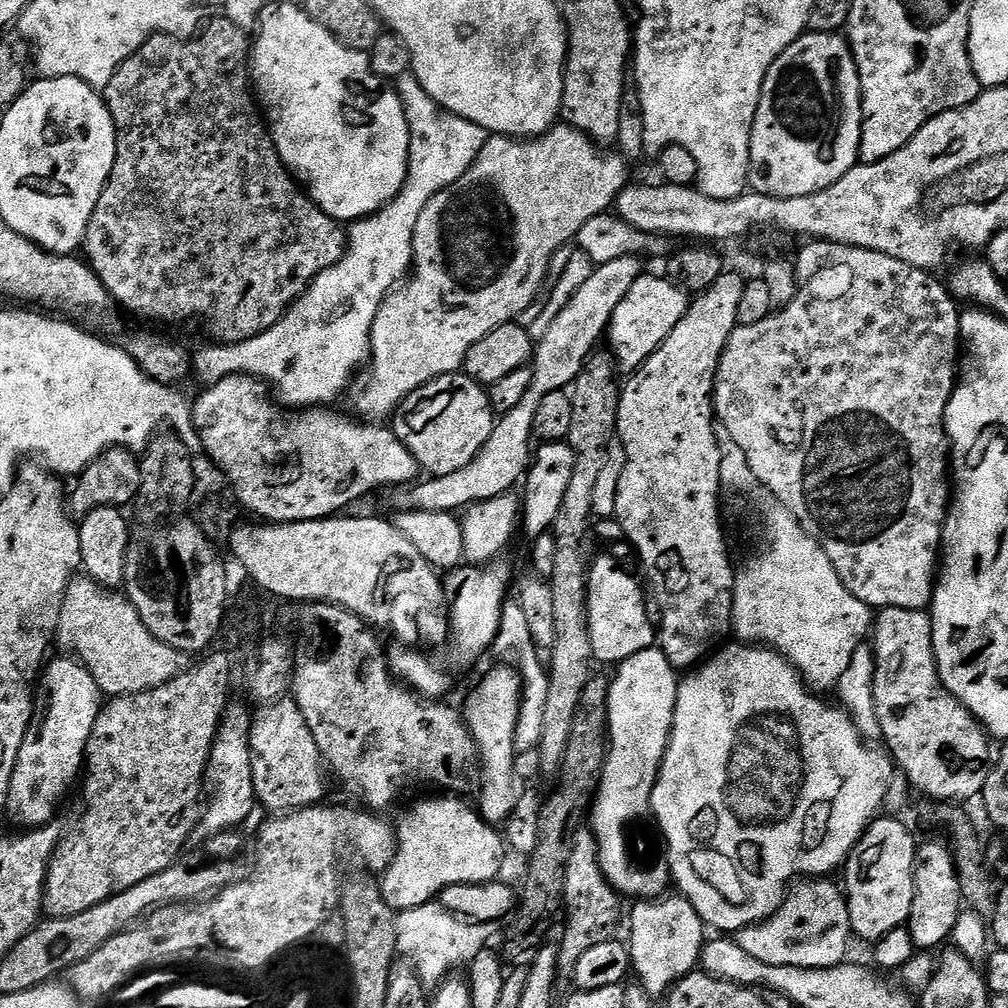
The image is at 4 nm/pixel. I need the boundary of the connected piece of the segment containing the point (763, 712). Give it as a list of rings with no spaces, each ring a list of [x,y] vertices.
[[[747,642],[735,643],[725,643],[719,650],[713,651],[699,667],[685,675],[688,676],[685,680],[683,677],[679,681],[668,749],[660,764],[656,784],[652,787],[652,814],[656,817],[668,854],[667,869],[671,879],[680,887],[677,888],[679,895],[688,900],[694,910],[698,910],[705,925],[709,929],[720,928],[716,930],[724,934],[735,934],[749,924],[759,923],[772,916],[780,908],[786,889],[797,878],[824,878],[832,874],[828,872],[835,868],[837,871],[852,853],[853,846],[860,841],[864,829],[877,819],[879,812],[876,811],[885,807],[888,784],[892,781],[894,771],[893,761],[887,751],[869,746],[847,711],[835,703],[827,704],[820,697],[823,695],[814,694],[786,657],[763,646]]]

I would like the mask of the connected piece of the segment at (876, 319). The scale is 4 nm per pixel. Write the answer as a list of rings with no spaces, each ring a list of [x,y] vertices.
[[[817,240],[805,244],[808,245],[797,256],[794,256],[798,287],[792,301],[785,308],[773,311],[771,316],[762,318],[762,322],[754,322],[754,326],[738,326],[730,334],[728,344],[725,345],[724,352],[720,355],[720,361],[716,367],[716,381],[712,386],[714,416],[719,427],[720,424],[724,427],[725,434],[729,436],[727,439],[736,444],[742,454],[745,455],[745,464],[751,466],[752,472],[756,476],[757,485],[763,486],[765,484],[773,492],[769,493],[774,497],[776,503],[782,505],[786,510],[790,510],[790,514],[802,526],[802,530],[806,530],[806,534],[810,534],[810,538],[814,538],[814,542],[818,542],[818,546],[822,546],[822,550],[826,550],[826,558],[830,558],[834,570],[838,570],[838,578],[844,583],[846,590],[850,590],[850,594],[854,594],[854,598],[866,602],[869,608],[873,610],[882,608],[924,610],[931,605],[932,594],[938,579],[938,557],[942,552],[944,519],[948,517],[948,505],[950,503],[950,441],[947,432],[944,431],[944,415],[946,414],[948,400],[952,397],[952,390],[956,387],[958,379],[958,353],[962,348],[960,338],[961,309],[958,307],[957,301],[950,295],[947,287],[941,281],[939,284],[932,277],[935,275],[931,271],[915,268],[898,258],[890,258],[890,254],[878,254],[874,250],[866,250],[865,248],[851,248],[848,244],[832,244],[829,240]]]

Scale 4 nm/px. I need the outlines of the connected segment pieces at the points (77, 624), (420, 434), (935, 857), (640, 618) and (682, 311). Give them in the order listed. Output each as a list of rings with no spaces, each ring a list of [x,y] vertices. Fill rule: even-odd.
[[[73,579],[64,592],[64,599],[60,601],[60,611],[56,613],[54,640],[68,651],[65,653],[71,654],[83,664],[105,697],[133,696],[139,692],[154,690],[170,682],[178,673],[189,667],[190,660],[185,653],[167,645],[166,642],[159,641],[147,629],[127,595],[106,589],[92,579],[80,579]]]
[[[463,374],[439,376],[428,384],[414,390],[400,403],[390,420],[390,427],[404,443],[406,450],[414,454],[417,464],[429,477],[454,474],[454,470],[462,470],[466,462],[478,454],[482,446],[486,446],[486,438],[490,438],[494,423],[492,404],[488,400],[487,391],[470,377]]]
[[[932,840],[929,844],[921,843],[916,850],[916,873],[914,874],[914,906],[910,910],[910,918],[907,922],[907,930],[914,938],[917,949],[939,949],[943,940],[947,941],[954,930],[954,922],[958,922],[958,914],[962,911],[960,887],[956,877],[956,867],[952,861],[952,849],[947,843],[939,844]]]
[[[600,556],[591,561],[588,570],[588,629],[593,661],[618,666],[626,658],[657,643],[658,632],[653,617],[652,620],[648,617],[648,608],[644,605],[646,588],[641,577],[637,576],[627,572],[612,556]]]
[[[641,274],[634,286],[630,286],[630,294],[618,302],[618,310],[614,310],[612,321],[608,323],[606,344],[608,340],[611,359],[621,373],[631,374],[641,368],[646,358],[654,354],[658,346],[662,346],[670,330],[674,330],[674,326],[678,326],[686,314],[690,303],[689,293],[679,284],[660,276]]]

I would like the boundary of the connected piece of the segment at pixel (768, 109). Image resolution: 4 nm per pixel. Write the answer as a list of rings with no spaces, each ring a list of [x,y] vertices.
[[[805,31],[803,36],[782,50],[782,54],[764,76],[762,94],[750,134],[748,188],[763,196],[781,200],[818,194],[834,186],[834,182],[838,182],[838,178],[856,167],[860,159],[863,117],[860,75],[847,39],[835,32]]]

